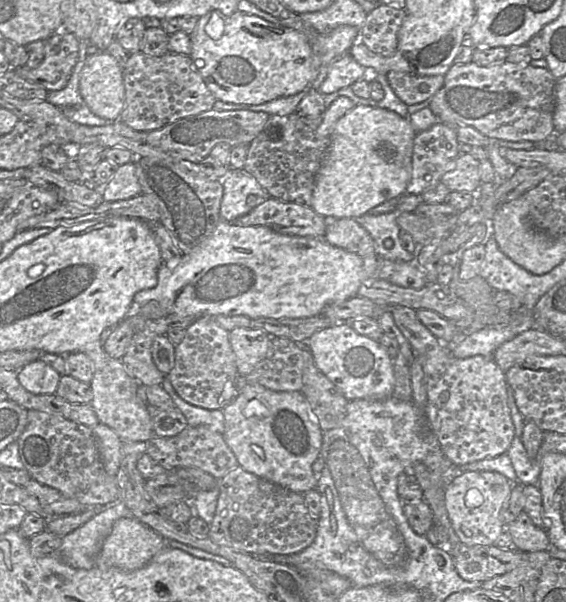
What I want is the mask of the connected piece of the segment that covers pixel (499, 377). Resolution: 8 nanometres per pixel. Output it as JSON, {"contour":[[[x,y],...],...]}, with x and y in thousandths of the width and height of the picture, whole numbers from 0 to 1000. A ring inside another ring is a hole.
{"contour":[[[691,507],[689,517],[701,543],[721,565],[731,593],[746,606],[754,648],[751,703],[776,733],[784,756],[804,776],[873,761],[896,752],[908,726],[910,709],[898,673],[898,638],[892,618],[866,593],[841,590],[820,596],[806,595],[788,571],[772,563],[739,530],[735,515]]]}

